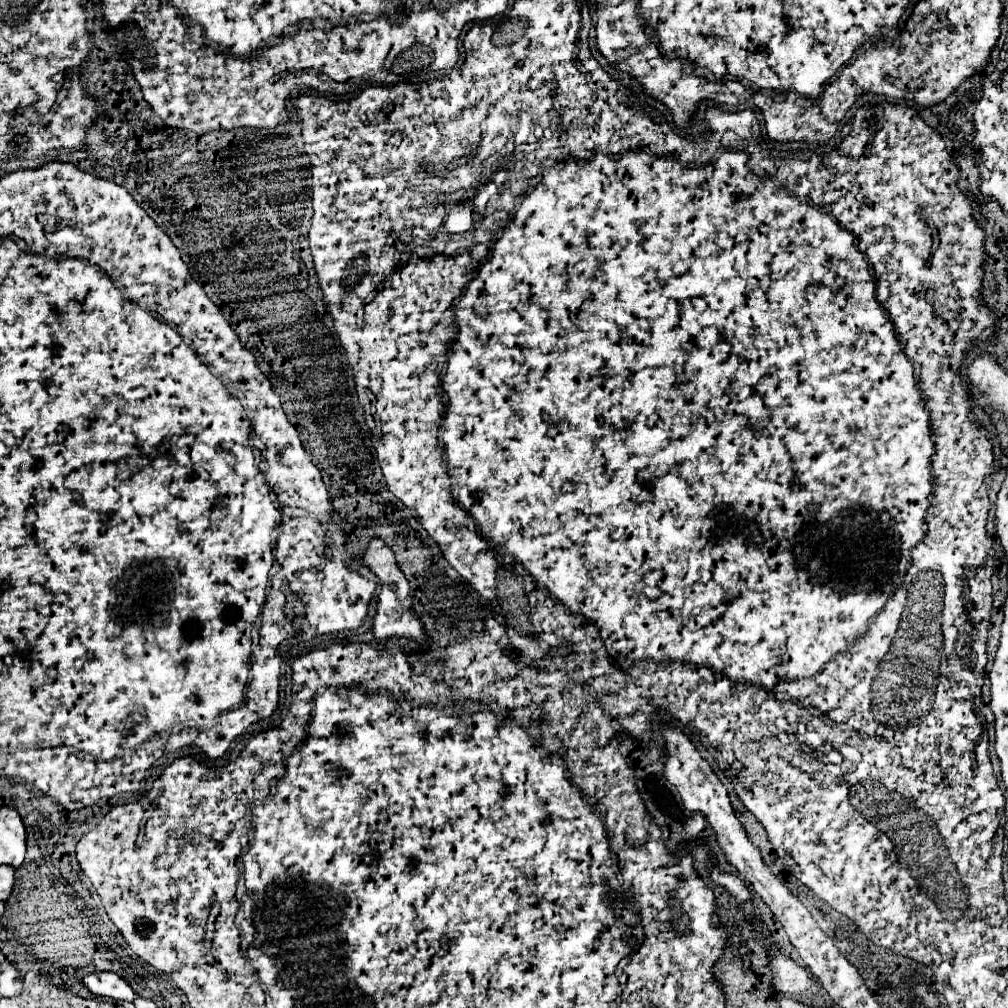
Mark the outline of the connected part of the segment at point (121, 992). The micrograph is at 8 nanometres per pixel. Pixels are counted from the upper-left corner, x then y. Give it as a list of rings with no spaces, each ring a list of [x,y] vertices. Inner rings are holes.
[[[114,972],[88,974],[88,976],[84,976],[84,984],[92,994],[110,998],[114,1002],[132,1002],[136,998],[130,984]]]

